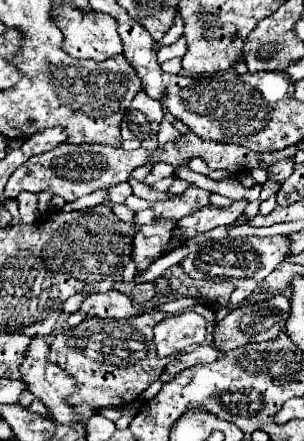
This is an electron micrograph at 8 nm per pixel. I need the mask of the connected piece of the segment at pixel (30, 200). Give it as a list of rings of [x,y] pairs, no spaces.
[[[24,191],[16,197],[16,201],[18,201],[18,211],[20,211],[20,223],[22,225],[30,225],[32,221],[38,219],[40,213],[36,209],[36,193]]]

